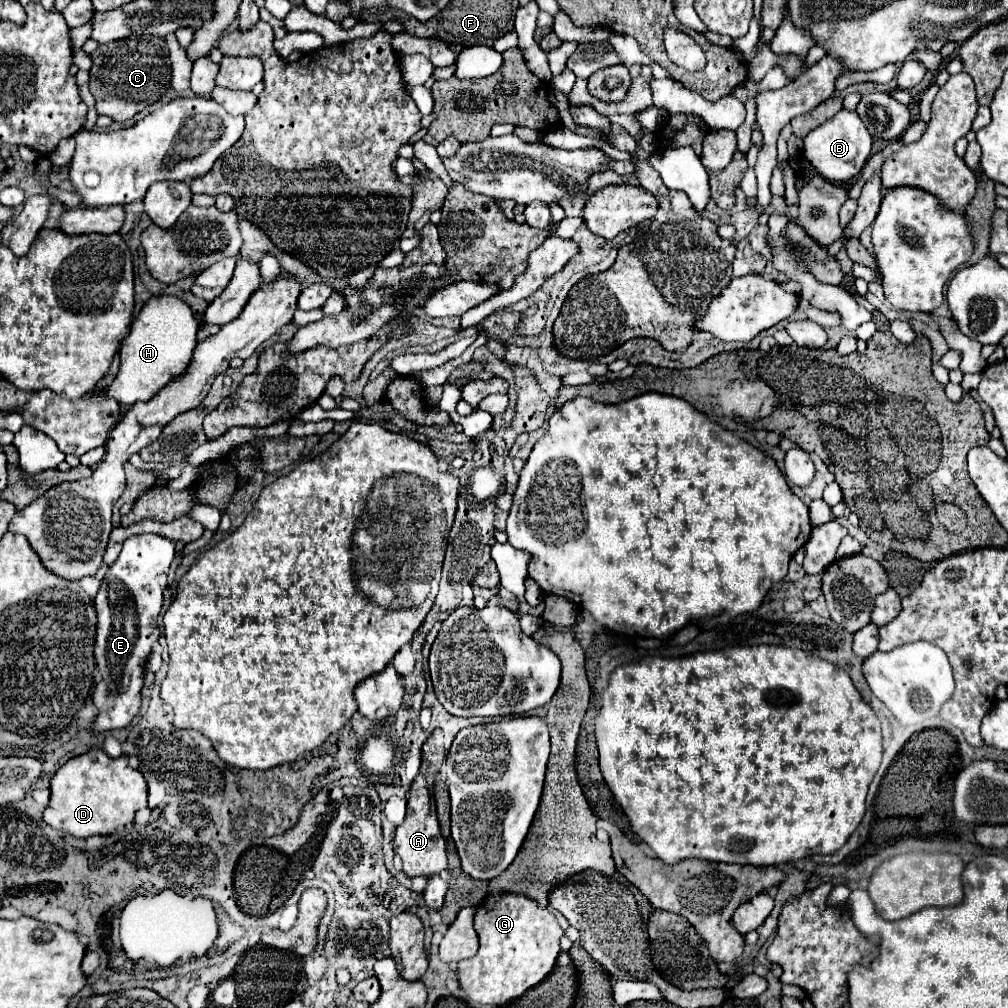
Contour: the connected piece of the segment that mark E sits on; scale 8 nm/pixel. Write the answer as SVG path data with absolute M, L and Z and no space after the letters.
M136 534L130 536L118 560L108 568L102 586L94 598L94 610L96 610L96 640L94 640L94 658L96 658L96 670L100 674L100 680L94 682L92 690L92 702L98 710L94 722L92 722L92 734L102 734L114 728L124 728L132 722L132 718L140 710L140 690L144 684L144 666L146 658L152 650L152 644L158 640L160 630L158 630L158 614L162 608L164 600L164 590L168 582L168 568L174 560L174 542L164 540L162 536L156 534Z

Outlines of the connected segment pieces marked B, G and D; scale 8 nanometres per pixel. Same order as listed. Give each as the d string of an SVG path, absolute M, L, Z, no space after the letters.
M842 108L834 118L826 120L822 126L812 130L804 138L804 154L808 162L814 166L814 170L824 176L830 182L846 182L860 174L862 166L866 164L872 148L872 136L864 128L864 122L860 120L856 110Z
M490 894L476 908L474 930L480 938L476 956L458 962L456 978L470 1000L502 1006L540 984L554 968L564 934L550 908L540 908L520 894Z
M92 748L82 756L68 760L50 780L50 804L44 810L44 822L76 838L94 834L112 834L118 826L134 820L134 814L148 806L148 788L144 776L128 764L128 756L110 758L104 750Z

